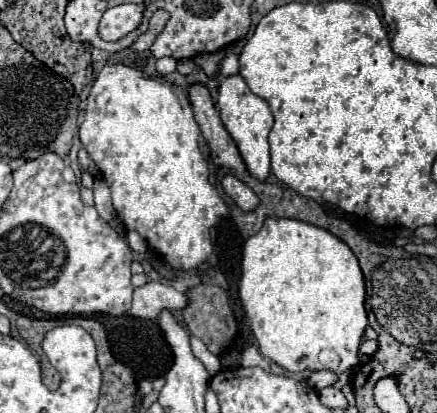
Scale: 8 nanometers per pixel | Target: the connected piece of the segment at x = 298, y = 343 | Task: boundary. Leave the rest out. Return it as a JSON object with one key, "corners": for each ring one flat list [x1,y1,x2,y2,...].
{"corners":[[267,218,263,228,243,244,237,290,261,354,285,370,331,370,341,374,367,360,359,356,361,336,367,328,363,274,351,248,331,232,301,220]]}

